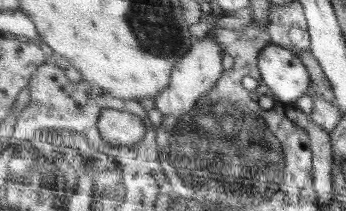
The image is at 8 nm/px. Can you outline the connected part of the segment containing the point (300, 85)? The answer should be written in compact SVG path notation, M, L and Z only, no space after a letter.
M271 42L260 57L263 87L292 106L312 89L312 72L296 50Z

